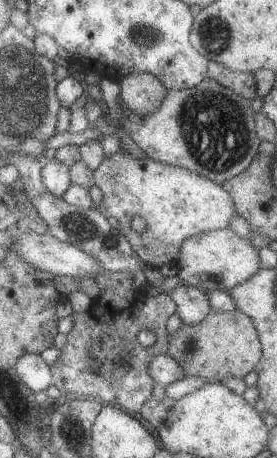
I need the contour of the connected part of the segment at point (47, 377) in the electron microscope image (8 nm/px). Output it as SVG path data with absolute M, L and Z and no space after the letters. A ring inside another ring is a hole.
M27 353L23 355L16 366L20 379L33 392L47 390L54 384L54 374L51 365L47 364L40 355Z

